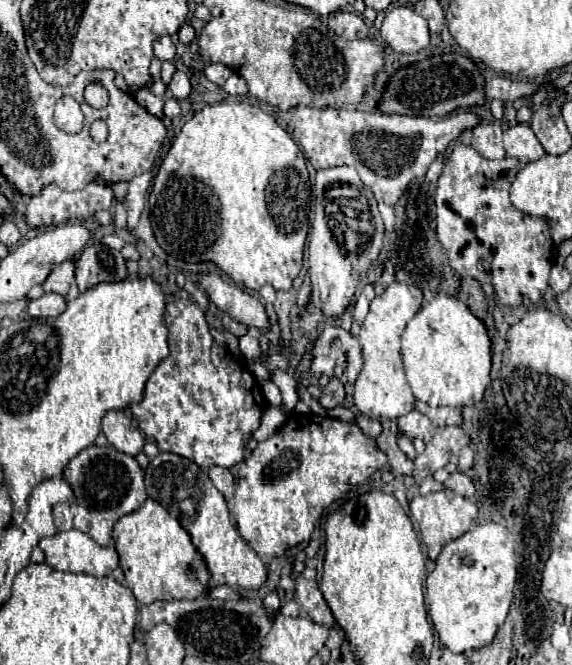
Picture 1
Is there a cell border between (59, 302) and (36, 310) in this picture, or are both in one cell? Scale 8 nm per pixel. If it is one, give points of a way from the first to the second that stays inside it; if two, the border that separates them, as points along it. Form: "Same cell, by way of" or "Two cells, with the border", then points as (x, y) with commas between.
Same cell, by way of (35, 304)

